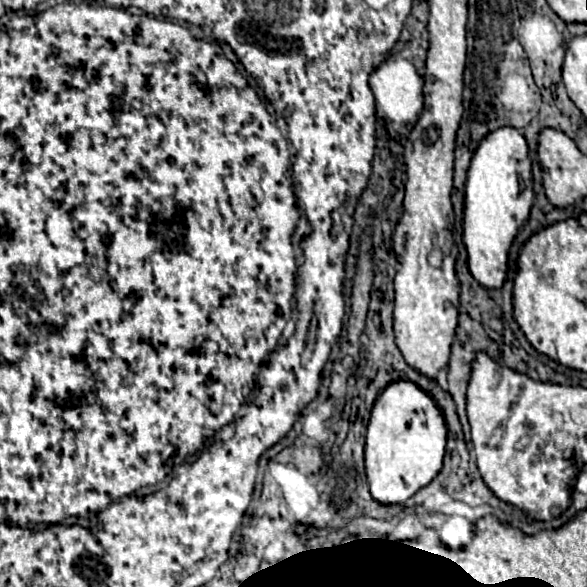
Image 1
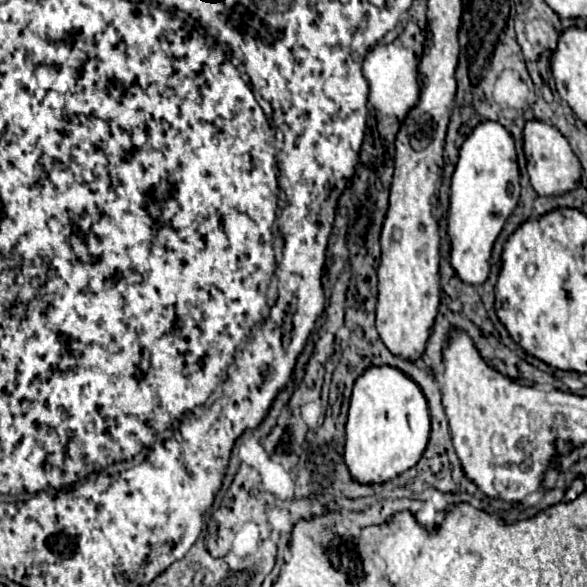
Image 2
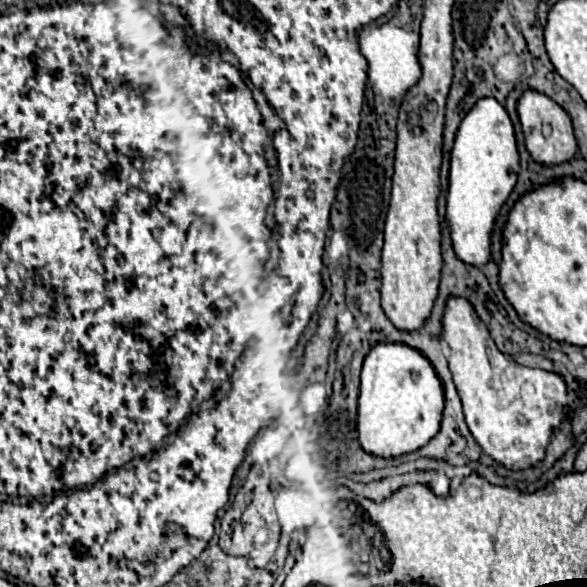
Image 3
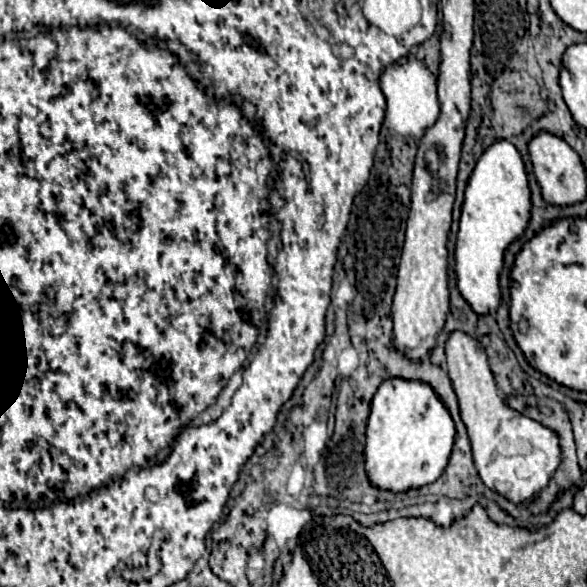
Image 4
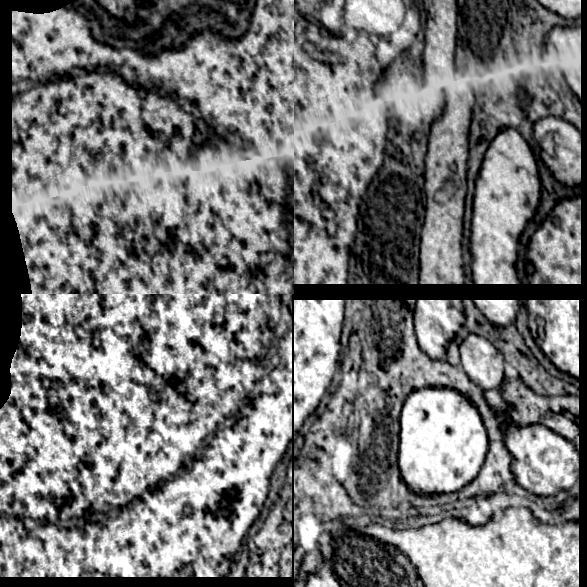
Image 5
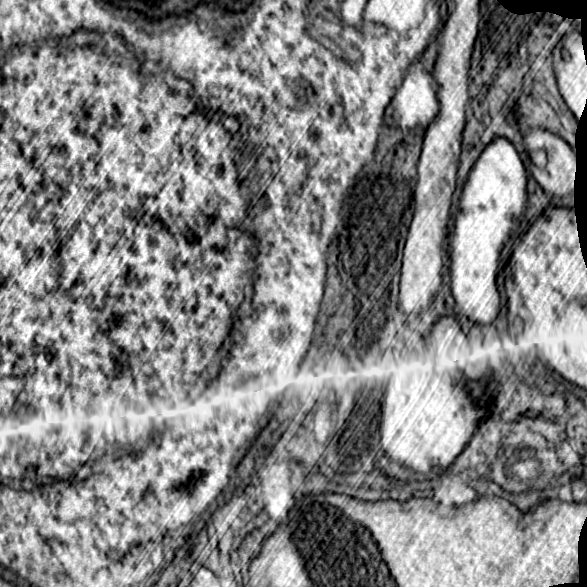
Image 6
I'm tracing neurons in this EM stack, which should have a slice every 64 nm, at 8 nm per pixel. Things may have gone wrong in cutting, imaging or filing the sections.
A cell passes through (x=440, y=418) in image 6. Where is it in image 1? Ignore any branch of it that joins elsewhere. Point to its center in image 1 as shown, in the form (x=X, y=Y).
(x=406, y=439)

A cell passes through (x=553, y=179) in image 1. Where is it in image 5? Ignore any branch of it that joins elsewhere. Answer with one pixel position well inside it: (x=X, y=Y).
(x=573, y=163)

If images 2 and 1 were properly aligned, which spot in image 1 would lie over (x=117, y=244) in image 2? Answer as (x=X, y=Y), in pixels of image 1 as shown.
(x=131, y=263)

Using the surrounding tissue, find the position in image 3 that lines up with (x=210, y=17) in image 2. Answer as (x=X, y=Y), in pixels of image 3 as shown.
(x=206, y=6)

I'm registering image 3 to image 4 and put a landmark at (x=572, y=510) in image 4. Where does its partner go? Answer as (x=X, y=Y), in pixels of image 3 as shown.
(x=570, y=462)

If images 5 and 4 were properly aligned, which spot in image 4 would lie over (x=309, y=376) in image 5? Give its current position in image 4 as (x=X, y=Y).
(x=287, y=353)

